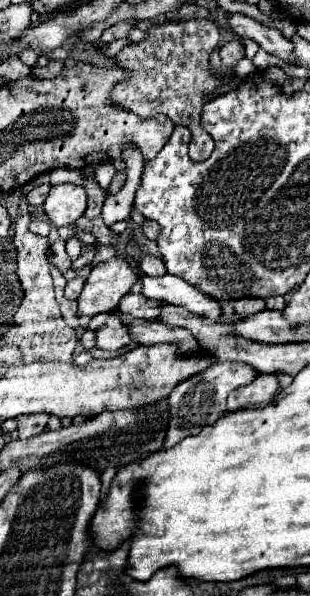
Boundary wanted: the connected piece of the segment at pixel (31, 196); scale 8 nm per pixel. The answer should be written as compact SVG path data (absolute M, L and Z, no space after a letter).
M43 184L43 186L33 188L33 190L27 194L27 202L29 202L31 206L41 206L41 204L45 202L45 198L47 198L49 190L51 190L51 186L49 186L49 184Z

